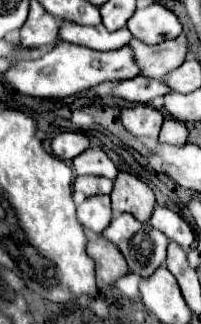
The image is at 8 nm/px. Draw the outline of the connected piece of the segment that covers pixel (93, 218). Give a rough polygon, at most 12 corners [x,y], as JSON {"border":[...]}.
{"border":[[110,196],[86,198],[76,216],[94,232],[112,220]]}

